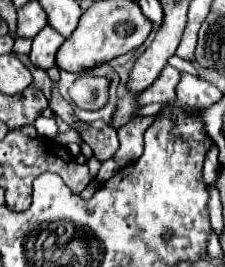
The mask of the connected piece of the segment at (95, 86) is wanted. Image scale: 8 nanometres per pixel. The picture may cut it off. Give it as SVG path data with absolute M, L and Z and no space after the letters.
M79 77L71 87L69 87L69 97L71 101L81 107L81 109L101 109L105 107L109 95L107 95L109 81L105 77Z

